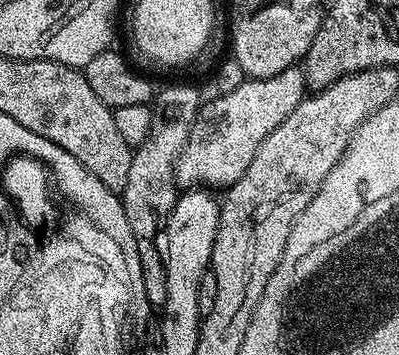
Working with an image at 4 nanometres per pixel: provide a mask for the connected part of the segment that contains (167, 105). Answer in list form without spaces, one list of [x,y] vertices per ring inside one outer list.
[[[170,85],[157,90],[152,101],[152,128],[148,139],[140,143],[130,154],[128,183],[121,191],[124,207],[124,224],[130,228],[134,249],[138,252],[136,265],[142,268],[140,288],[151,307],[160,307],[166,301],[166,213],[180,196],[179,186],[174,179],[178,156],[192,131],[198,110],[204,104],[201,97],[190,85]]]

